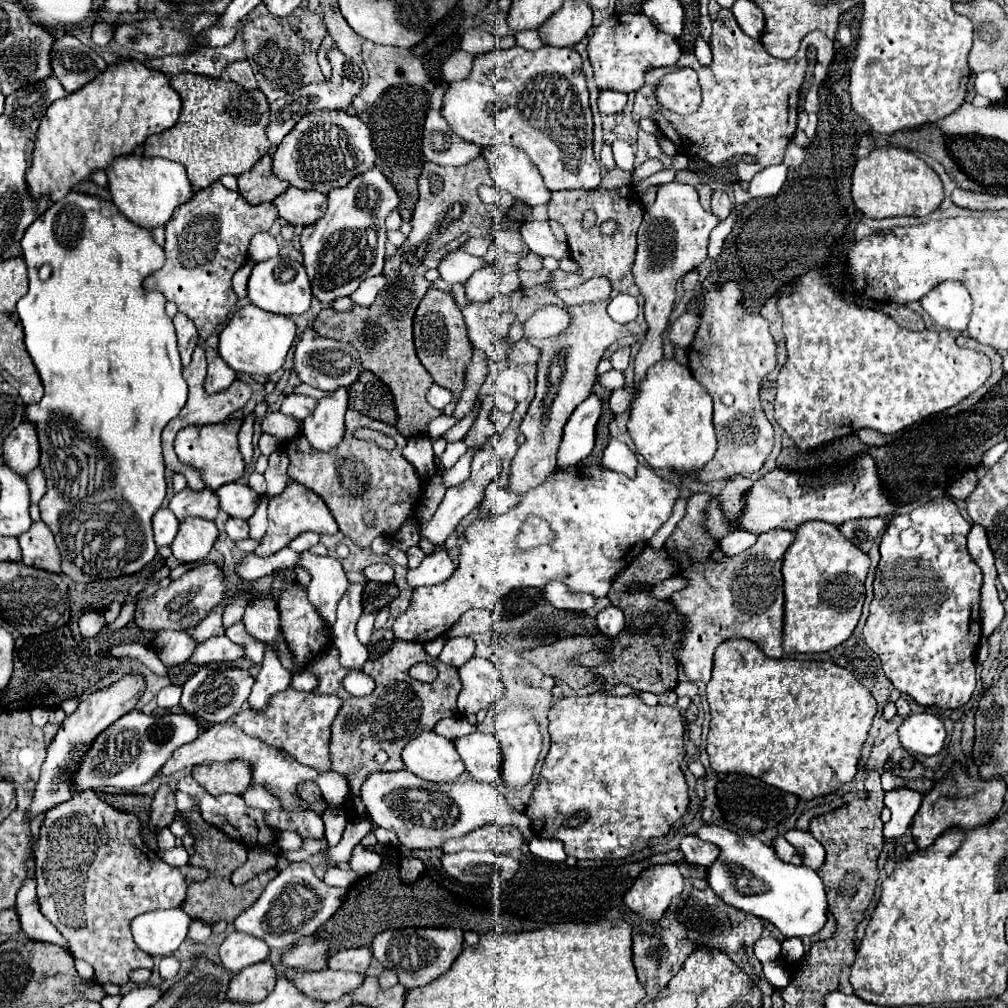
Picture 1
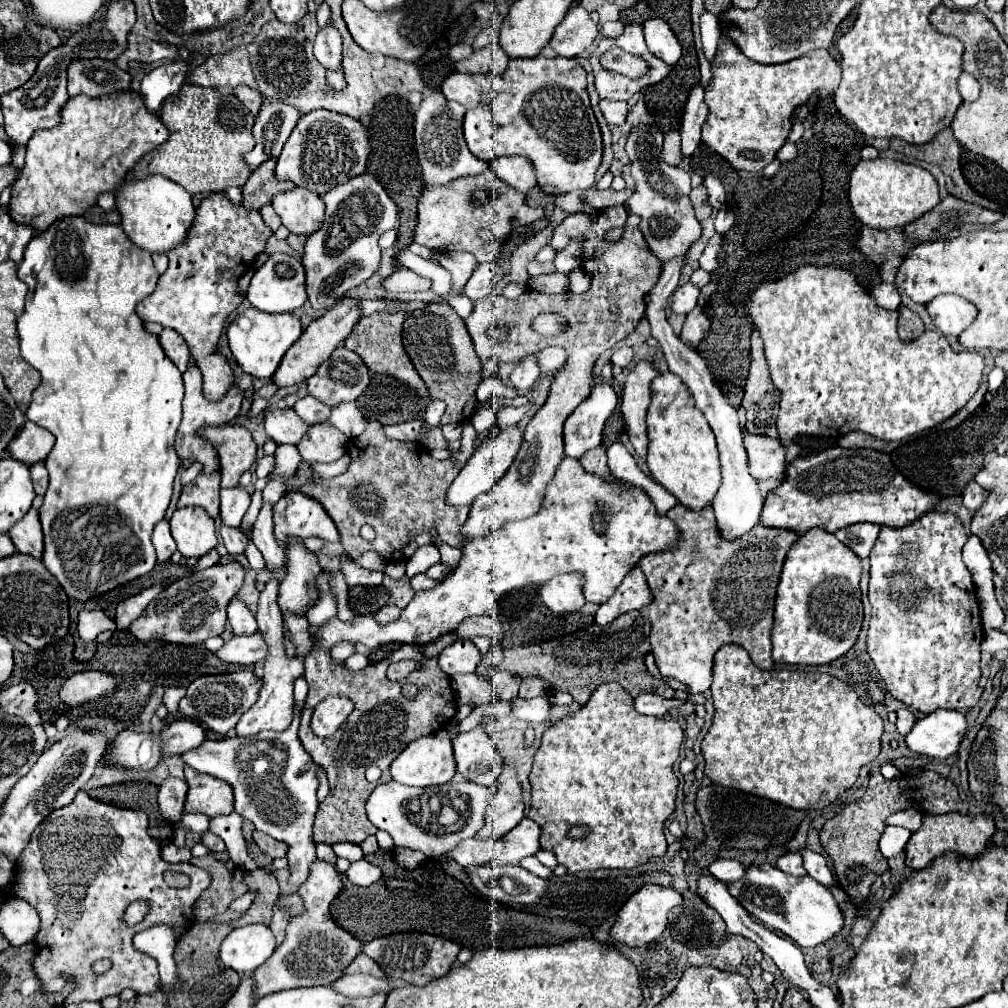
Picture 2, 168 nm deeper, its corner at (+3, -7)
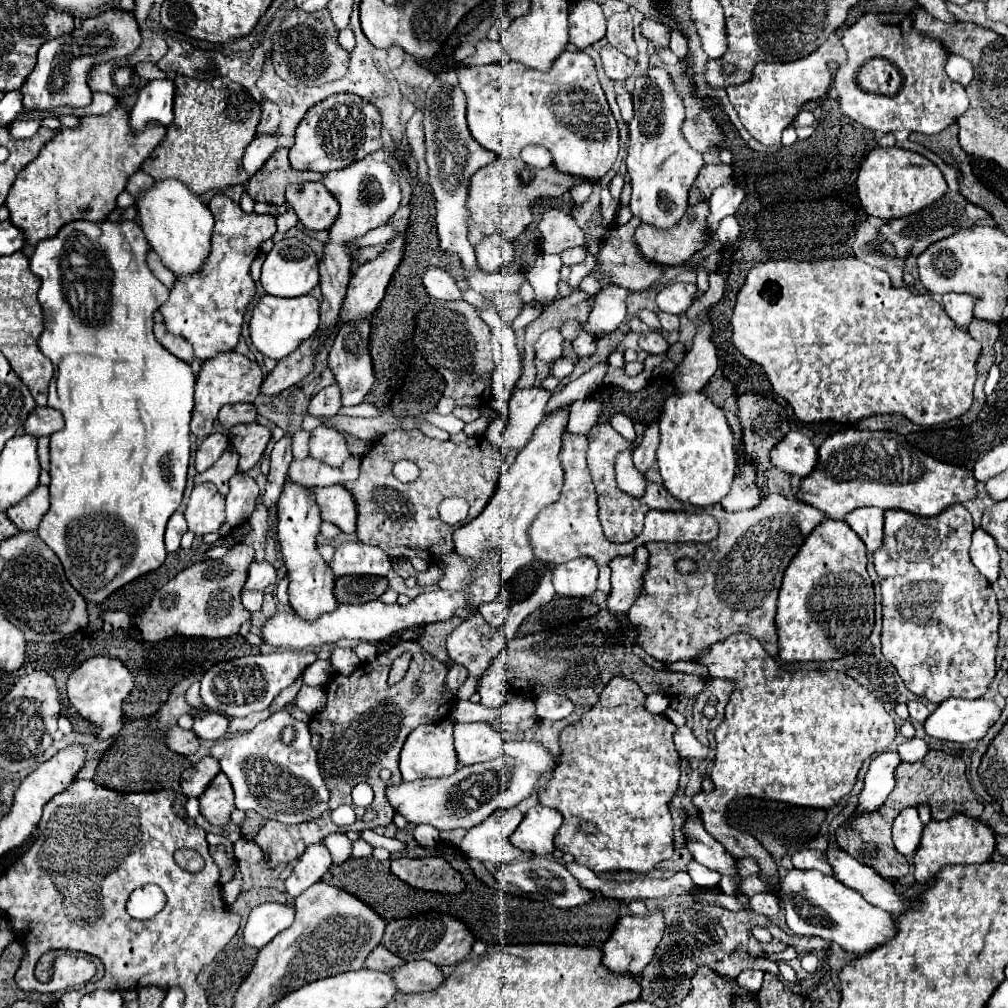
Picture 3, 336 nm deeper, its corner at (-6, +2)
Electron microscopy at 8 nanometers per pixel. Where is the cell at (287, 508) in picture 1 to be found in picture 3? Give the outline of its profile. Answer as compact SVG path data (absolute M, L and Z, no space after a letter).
M325 486L325 488L311 488L321 510L321 520L333 522L341 532L353 534L355 532L355 506L351 494L343 486Z

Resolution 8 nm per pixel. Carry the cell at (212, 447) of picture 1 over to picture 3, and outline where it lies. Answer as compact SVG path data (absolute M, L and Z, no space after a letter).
M257 422L235 424L229 430L229 442L233 450L239 454L239 472L247 472L259 462L269 438L271 438L269 428Z

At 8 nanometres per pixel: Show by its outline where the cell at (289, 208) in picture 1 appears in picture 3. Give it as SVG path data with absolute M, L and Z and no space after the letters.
M323 182L289 184L287 204L295 210L299 222L309 230L329 230L339 212L337 200Z

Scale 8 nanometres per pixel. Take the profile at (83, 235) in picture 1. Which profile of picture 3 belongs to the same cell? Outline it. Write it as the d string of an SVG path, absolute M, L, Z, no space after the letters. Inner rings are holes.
M73 220L65 224L57 236L45 238L35 246L35 252L29 258L31 272L41 278L39 288L39 304L43 306L43 318L45 328L39 336L39 350L53 362L53 368L57 370L57 396L59 396L59 410L65 416L65 428L51 436L51 508L41 520L41 528L37 534L41 540L59 556L65 576L69 578L71 586L85 598L93 602L103 602L111 592L121 588L123 584L135 580L141 574L147 574L151 570L157 570L165 562L165 544L163 544L163 532L169 516L179 508L185 480L187 480L187 464L189 464L189 420L193 410L193 384L195 374L189 364L177 360L169 350L165 350L157 338L153 336L153 312L169 298L169 288L161 284L153 272L147 266L147 254L151 246L141 230L141 226L133 220L103 220L103 222L89 222L89 220ZM71 292L75 292L77 300L71 298ZM83 292L93 292L95 300L85 300L81 304ZM89 302L89 304L87 304Z

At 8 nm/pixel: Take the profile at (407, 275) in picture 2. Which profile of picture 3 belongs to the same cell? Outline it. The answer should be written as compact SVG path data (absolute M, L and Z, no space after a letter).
M441 268L425 270L423 286L433 298L441 298L441 300L459 300L461 298L461 292L459 292L455 280L451 278L449 272L445 272Z

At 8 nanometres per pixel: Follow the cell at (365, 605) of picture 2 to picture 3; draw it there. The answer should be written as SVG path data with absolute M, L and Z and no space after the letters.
M341 576L335 582L335 598L345 604L365 604L377 600L387 590L387 578Z

